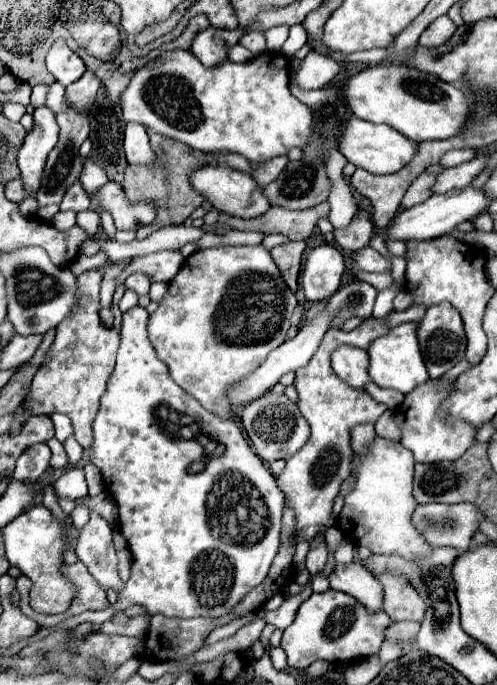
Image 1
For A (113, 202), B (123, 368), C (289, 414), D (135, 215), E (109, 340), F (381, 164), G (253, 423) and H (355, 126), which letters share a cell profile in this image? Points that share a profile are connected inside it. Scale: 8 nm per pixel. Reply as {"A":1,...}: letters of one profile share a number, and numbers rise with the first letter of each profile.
{"A":1,"B":2,"C":3,"D":1,"E":4,"F":5,"G":3,"H":5}

